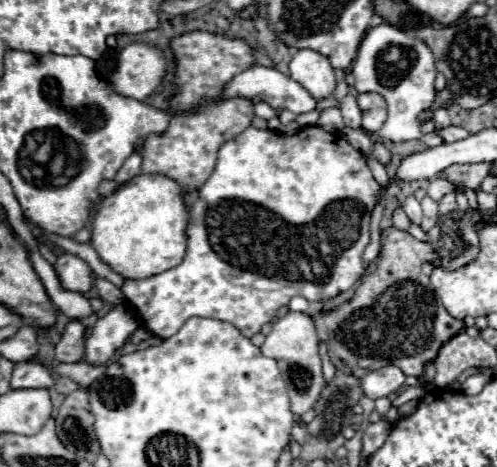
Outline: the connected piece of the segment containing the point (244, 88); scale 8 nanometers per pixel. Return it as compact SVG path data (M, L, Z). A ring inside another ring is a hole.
M251 66L243 72L239 72L237 76L233 76L221 90L219 98L221 100L229 100L229 98L247 98L251 100L253 104L257 102L267 102L271 108L275 110L291 110L295 114L305 114L305 112L311 112L315 106L317 106L317 100L299 84L295 82L293 78L281 74L279 70L275 68L265 68L265 66Z

